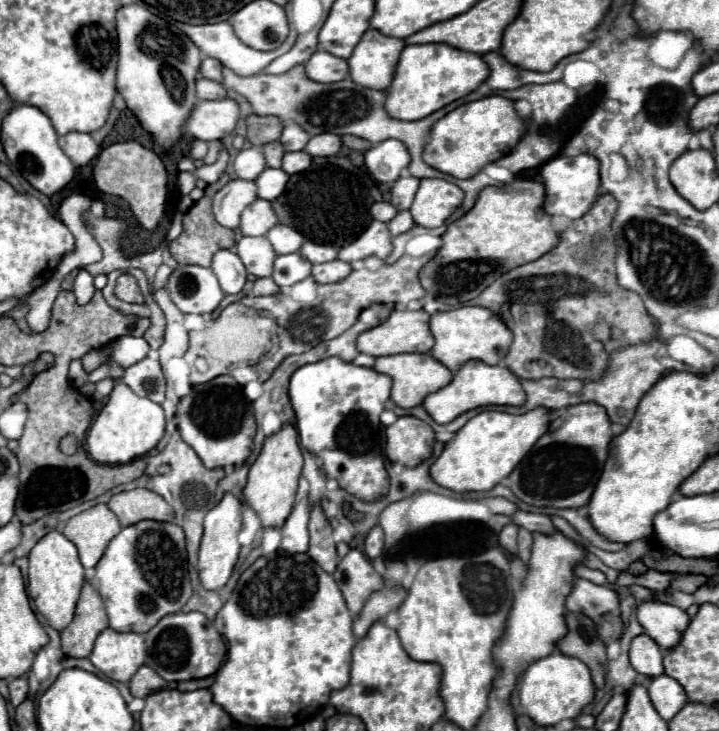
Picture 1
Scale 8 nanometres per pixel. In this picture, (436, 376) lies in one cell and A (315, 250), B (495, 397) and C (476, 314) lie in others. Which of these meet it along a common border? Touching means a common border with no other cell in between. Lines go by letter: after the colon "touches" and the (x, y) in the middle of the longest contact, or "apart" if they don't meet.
A: apart
B: touches (437, 389)
C: touches (440, 362)

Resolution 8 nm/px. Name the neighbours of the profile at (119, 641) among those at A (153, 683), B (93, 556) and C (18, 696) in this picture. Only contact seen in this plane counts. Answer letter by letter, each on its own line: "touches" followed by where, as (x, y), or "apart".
A: touches (136, 670)
B: apart
C: apart

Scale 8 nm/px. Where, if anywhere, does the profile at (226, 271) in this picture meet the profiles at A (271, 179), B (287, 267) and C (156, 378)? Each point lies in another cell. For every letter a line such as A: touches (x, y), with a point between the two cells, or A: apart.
A: apart
B: apart
C: apart

